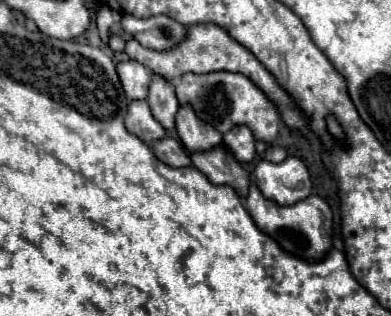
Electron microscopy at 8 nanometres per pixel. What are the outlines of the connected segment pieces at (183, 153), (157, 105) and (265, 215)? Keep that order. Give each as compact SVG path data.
M163 138L163 140L157 140L151 144L155 156L173 166L173 168L183 168L183 166L191 166L191 158L187 154L187 150L183 148L183 144L175 138Z
M151 74L147 102L149 102L149 108L155 116L155 120L161 122L161 126L165 130L173 130L179 100L177 100L173 84L169 80L165 80L161 74Z
M251 182L245 202L247 202L247 210L253 218L253 222L259 226L259 230L263 230L273 240L277 240L287 252L297 254L299 258L305 258L305 260L319 260L331 248L333 214L331 214L329 204L321 196L309 196L309 198L297 202L297 204L281 206L273 200L267 200L259 192L257 184Z

